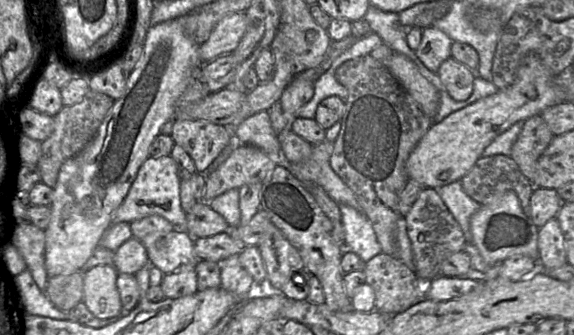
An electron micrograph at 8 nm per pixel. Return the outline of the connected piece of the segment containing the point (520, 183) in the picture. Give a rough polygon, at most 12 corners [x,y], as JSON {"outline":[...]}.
{"outline":[[507,155],[480,157],[460,180],[480,205],[516,193],[530,217],[534,185]]}

